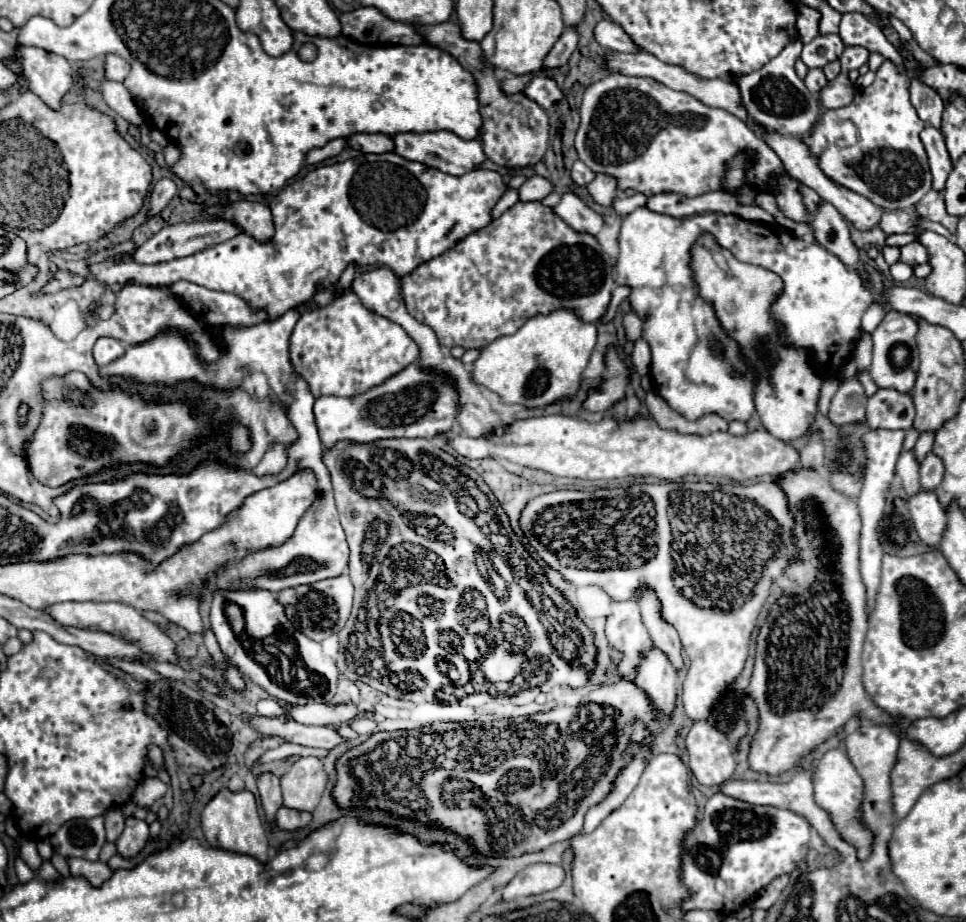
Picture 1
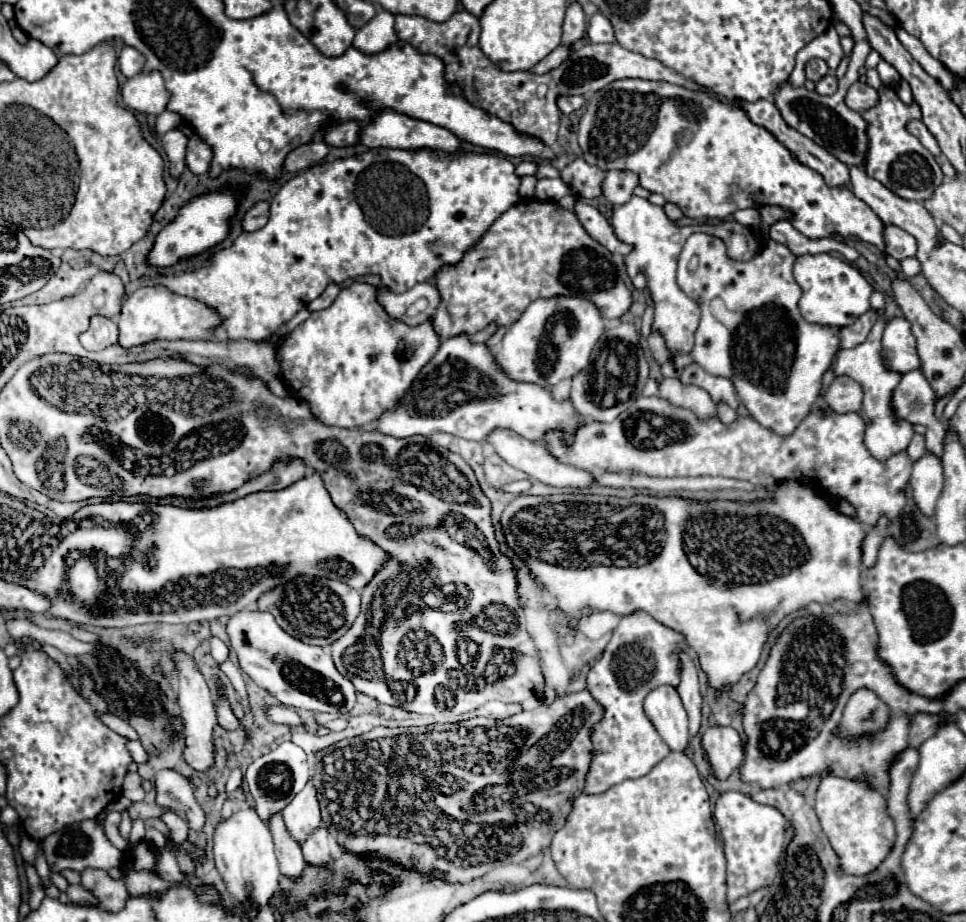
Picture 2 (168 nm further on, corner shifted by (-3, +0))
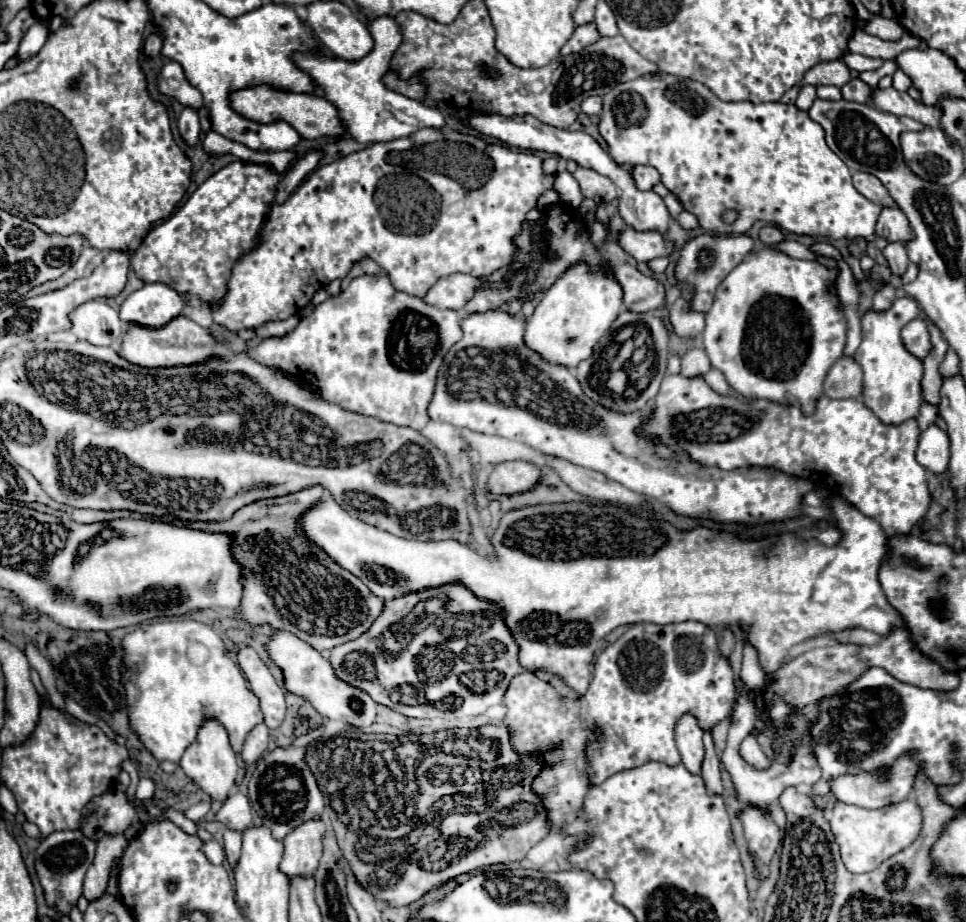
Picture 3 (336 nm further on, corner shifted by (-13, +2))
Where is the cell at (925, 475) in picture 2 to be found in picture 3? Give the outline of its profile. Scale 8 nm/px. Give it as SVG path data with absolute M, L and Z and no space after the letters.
M930 425L920 435L920 445L916 451L916 461L926 467L930 473L944 473L950 461L950 441L942 429Z

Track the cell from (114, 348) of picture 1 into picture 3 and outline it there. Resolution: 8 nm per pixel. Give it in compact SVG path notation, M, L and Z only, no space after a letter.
M104 299L88 301L86 305L80 305L74 313L70 313L72 319L72 333L88 341L92 345L104 345L112 347L120 341L124 325L118 317L118 311L114 311Z

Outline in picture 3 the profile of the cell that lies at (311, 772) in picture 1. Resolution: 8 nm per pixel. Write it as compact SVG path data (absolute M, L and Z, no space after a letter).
M308 819L300 823L292 833L284 837L284 859L280 863L280 869L292 877L294 873L314 873L322 851L324 851L324 837L326 837L328 821Z

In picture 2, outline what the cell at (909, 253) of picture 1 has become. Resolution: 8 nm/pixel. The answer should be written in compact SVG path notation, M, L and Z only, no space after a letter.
M884 225L884 243L886 243L886 253L898 261L914 257L918 247L916 239L896 225Z

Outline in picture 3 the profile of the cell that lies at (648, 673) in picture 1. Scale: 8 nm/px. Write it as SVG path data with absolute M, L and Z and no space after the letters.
M684 713L676 723L674 735L676 735L676 747L682 755L682 763L686 765L686 769L690 769L692 773L700 773L704 749L702 749L702 729L696 717Z

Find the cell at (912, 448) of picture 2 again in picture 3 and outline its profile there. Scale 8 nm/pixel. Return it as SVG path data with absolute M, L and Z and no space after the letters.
M922 403L920 413L918 413L918 417L916 417L920 431L924 431L928 425L932 425L932 423L936 421L936 417L938 417L938 407L932 407L932 405L928 405L928 403Z

